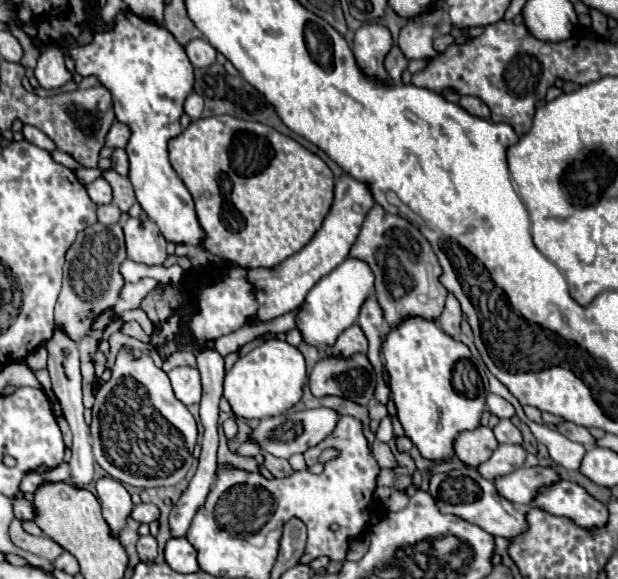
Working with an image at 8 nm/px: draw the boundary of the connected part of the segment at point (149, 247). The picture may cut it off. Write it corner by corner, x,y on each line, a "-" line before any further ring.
129,217
123,225
125,231
125,245
127,245
127,259
143,265
163,265
167,259
165,253
165,239
159,233
159,227
151,219

